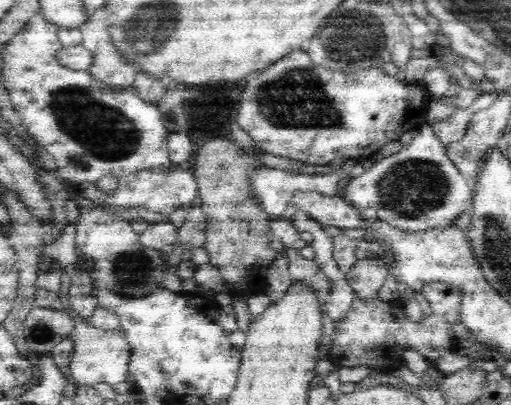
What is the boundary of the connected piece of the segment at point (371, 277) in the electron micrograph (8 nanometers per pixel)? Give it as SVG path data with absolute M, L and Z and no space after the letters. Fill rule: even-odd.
M379 257L358 259L353 268L347 272L347 281L355 292L355 296L364 302L372 302L386 280L389 267Z

